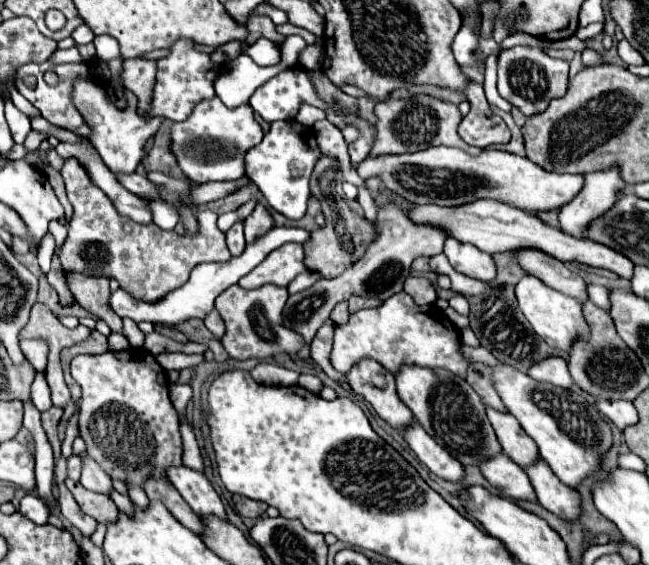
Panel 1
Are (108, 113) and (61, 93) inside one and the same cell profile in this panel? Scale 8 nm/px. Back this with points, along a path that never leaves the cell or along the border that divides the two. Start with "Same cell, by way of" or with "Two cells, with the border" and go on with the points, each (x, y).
Two cells, with the border (85, 123), (83, 114), (80, 114), (73, 101), (74, 82), (77, 79), (98, 80)

